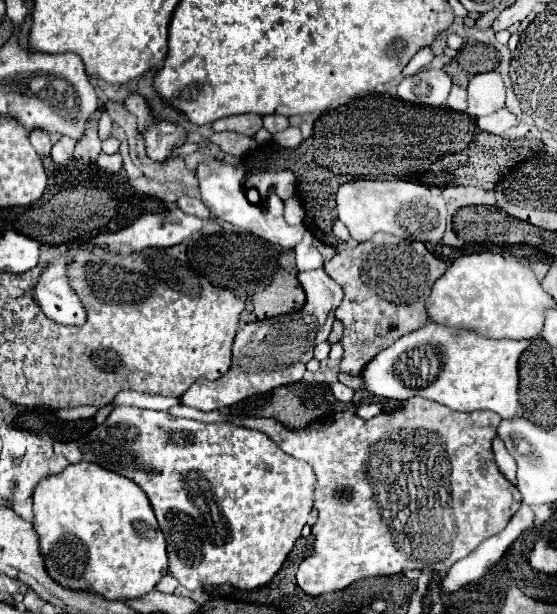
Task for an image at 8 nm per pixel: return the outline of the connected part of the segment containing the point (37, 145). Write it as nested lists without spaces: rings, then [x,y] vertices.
[[[39,128],[31,130],[31,144],[39,152],[39,156],[47,156],[51,152],[51,146],[53,146],[51,136],[45,130],[39,130]]]

